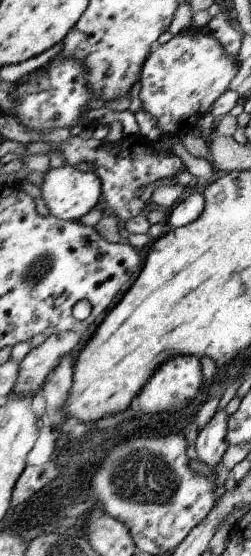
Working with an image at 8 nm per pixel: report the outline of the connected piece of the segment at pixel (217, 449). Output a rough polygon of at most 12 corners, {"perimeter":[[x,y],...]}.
{"perimeter":[[217,410],[198,432],[196,460],[213,468],[222,462],[229,417]]}

